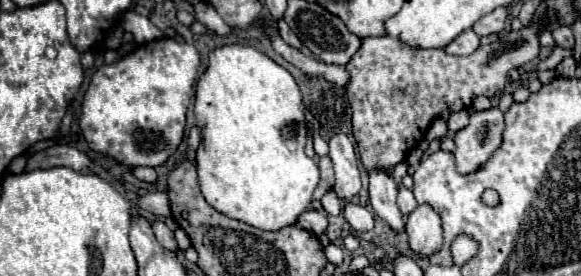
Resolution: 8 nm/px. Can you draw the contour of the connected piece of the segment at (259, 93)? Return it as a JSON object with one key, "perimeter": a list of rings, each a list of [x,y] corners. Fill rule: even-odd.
{"perimeter":[[[248,44],[216,48],[208,54],[208,68],[196,82],[194,116],[202,134],[202,142],[196,152],[196,166],[206,202],[218,212],[260,230],[280,230],[294,224],[310,206],[320,172],[316,162],[304,154],[308,134],[304,100],[292,74]]]}

